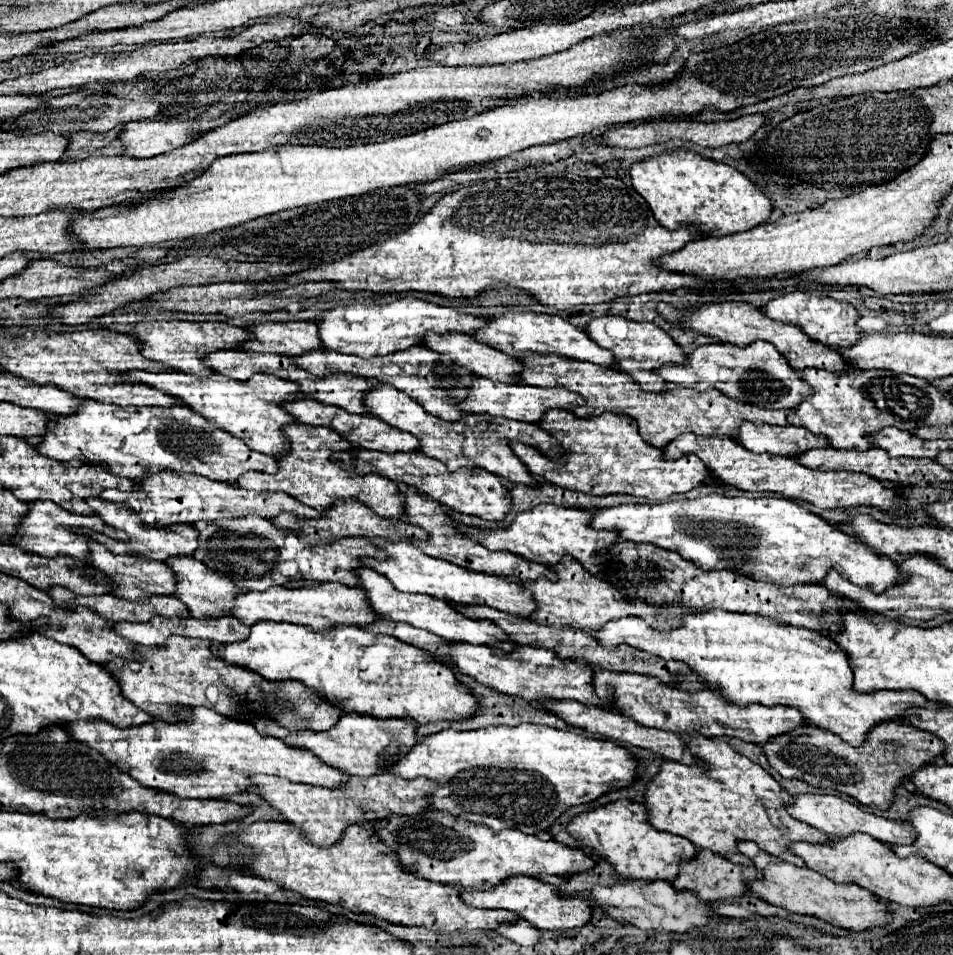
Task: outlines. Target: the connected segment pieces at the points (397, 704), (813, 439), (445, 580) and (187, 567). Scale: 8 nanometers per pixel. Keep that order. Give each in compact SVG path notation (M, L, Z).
M256 622L252 626L252 632L250 636L244 640L244 642L234 642L234 644L214 644L212 650L216 650L216 654L220 654L220 658L228 658L228 662L234 662L238 666L250 666L250 670L258 672L260 676L268 678L268 680L300 680L304 682L306 686L314 688L316 692L324 694L324 698L328 698L330 702L334 704L346 704L348 702L348 712L356 712L356 714L364 714L364 716L374 716L374 718L414 718L418 724L428 724L428 722L440 722L440 720L464 720L464 718L470 718L478 712L478 700L476 696L472 694L472 690L464 684L460 684L452 672L452 664L444 664L444 662L438 662L434 658L432 652L426 652L426 650L420 650L412 644L406 644L406 642L400 642L392 636L384 636L384 634L374 634L374 632L368 632L368 630L362 630L362 628L356 628L356 626L342 626L342 628L332 628L332 630L318 630L314 632L312 628L306 628L306 626L296 626L296 624L288 624L288 622Z
M744 422L740 426L740 440L744 448L750 452L768 452L776 456L788 456L794 458L796 454L804 454L812 448L826 448L830 446L828 438L814 436L812 432L798 428L798 426L756 426L752 422Z
M376 538L374 546L382 548L388 554L386 562L378 562L374 558L368 558L364 562L368 568L384 574L398 590L402 592L414 592L414 594L428 594L432 598L440 598L452 604L462 606L490 606L500 612L516 614L520 618L528 618L536 610L536 600L532 592L528 592L524 586L510 582L508 578L500 576L488 576L488 574L472 574L470 570L464 570L460 566L452 566L450 562L430 558L412 542L384 542L384 538Z
M170 558L166 564L176 572L176 578L178 578L176 598L180 598L188 606L188 610L194 618L222 618L222 616L228 616L228 612L232 610L232 600L238 594L244 592L230 578L224 578L224 576L216 574L214 570L210 570L208 566L204 566L196 558Z

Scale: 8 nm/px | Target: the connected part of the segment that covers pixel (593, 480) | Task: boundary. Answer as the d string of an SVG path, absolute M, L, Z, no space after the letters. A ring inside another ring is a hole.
M552 410L552 412L548 412L548 418L544 420L544 430L552 432L552 436L560 442L560 446L564 446L568 450L564 454L564 460L566 460L564 464L546 458L544 454L540 454L532 446L512 444L512 450L520 456L520 460L524 460L524 464L528 466L528 470L534 476L540 476L540 478L544 478L550 484L556 484L560 488L578 490L578 492L584 492L590 496L630 494L630 496L640 496L640 498L648 498L648 500L666 500L672 494L684 494L684 492L690 492L690 490L702 486L706 482L706 478L710 476L704 462L700 462L700 458L696 458L696 456L682 456L678 460L664 460L664 450L654 448L648 442L644 442L642 436L638 434L636 420L630 416L624 416L624 414L604 412L598 418L578 420L576 416L572 416L566 410Z

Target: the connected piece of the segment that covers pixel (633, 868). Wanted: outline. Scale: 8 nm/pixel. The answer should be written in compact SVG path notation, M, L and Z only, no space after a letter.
M618 800L608 806L576 816L570 822L568 832L576 840L580 840L582 846L592 848L596 856L612 864L618 874L634 880L672 882L672 878L676 878L680 872L680 862L692 860L698 854L698 848L690 840L676 834L660 832L654 826L650 826L644 804L630 802L630 800Z

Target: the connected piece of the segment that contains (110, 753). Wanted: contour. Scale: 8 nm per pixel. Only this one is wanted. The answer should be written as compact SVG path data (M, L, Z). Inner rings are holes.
M210 708L186 710L186 714L188 714L188 722L154 720L154 722L142 724L142 726L116 728L108 722L80 720L72 726L64 726L64 730L70 736L74 736L78 742L86 742L86 746L92 746L94 750L104 754L104 758L108 758L112 764L120 766L120 770L132 774L142 786L170 792L180 798L220 800L224 796L242 794L250 786L254 786L250 780L250 776L254 776L254 774L274 774L280 778L288 778L292 782L304 782L304 784L314 784L314 786L324 786L324 788L338 788L338 786L342 788L348 782L348 774L342 774L342 770L334 768L334 766L326 766L320 758L316 758L314 754L308 754L308 750L304 750L304 748L296 748L296 746L282 742L280 738L260 734L246 720L224 718L222 714L216 714Z

